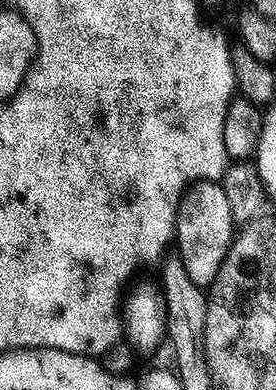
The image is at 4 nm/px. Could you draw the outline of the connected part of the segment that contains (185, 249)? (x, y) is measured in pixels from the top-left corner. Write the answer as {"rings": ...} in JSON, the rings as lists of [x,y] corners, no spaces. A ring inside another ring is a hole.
{"rings":[[[196,182],[186,190],[177,209],[175,252],[187,268],[187,276],[202,288],[207,288],[219,276],[229,246],[235,237],[235,215],[227,204],[227,192],[221,182]]]}

